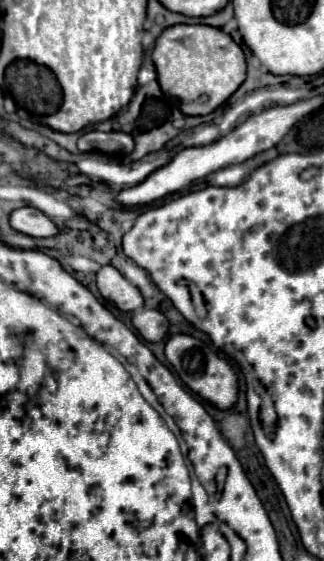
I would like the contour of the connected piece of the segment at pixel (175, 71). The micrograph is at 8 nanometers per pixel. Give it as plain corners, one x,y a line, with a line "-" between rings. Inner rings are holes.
172,25
156,41
152,61
164,93
178,101
184,115
210,115
246,79
246,61
230,35
208,25

